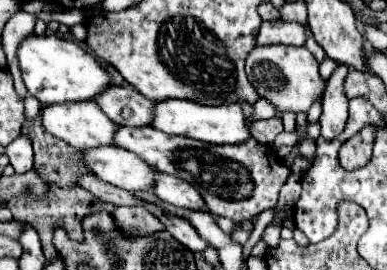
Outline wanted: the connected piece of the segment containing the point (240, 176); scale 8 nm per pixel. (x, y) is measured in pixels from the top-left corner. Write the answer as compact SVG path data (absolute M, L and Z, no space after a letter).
M115 125L113 143L139 155L151 167L185 179L201 193L213 215L229 217L235 223L251 219L269 207L275 207L279 189L291 173L271 147L261 145L253 137L235 145L213 145L197 139L163 135L151 127Z

